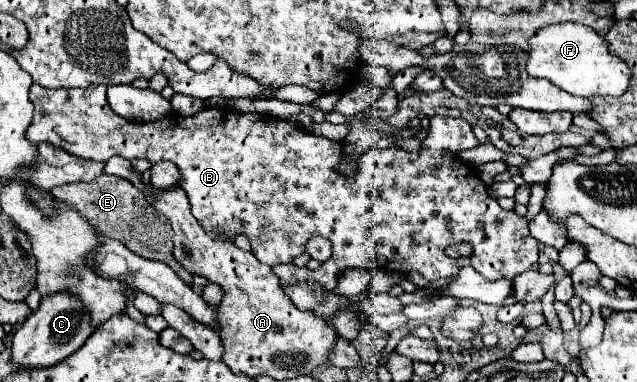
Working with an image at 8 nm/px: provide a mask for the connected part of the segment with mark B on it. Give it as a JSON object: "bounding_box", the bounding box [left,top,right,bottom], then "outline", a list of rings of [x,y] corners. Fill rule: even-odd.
{"bounding_box":[26,85,538,289],"outline":[[[32,85],[30,101],[34,103],[34,117],[26,131],[28,141],[46,141],[76,157],[92,161],[108,161],[114,155],[122,155],[124,159],[142,157],[150,163],[172,161],[182,173],[180,185],[188,193],[192,215],[202,223],[202,227],[218,235],[246,233],[256,257],[272,267],[292,263],[294,257],[304,253],[304,243],[316,235],[330,239],[332,257],[324,261],[320,269],[302,275],[302,279],[318,281],[326,289],[336,289],[340,273],[350,267],[394,271],[400,275],[418,271],[424,279],[436,281],[456,275],[462,265],[470,265],[480,275],[494,281],[502,277],[514,279],[538,261],[538,241],[530,235],[526,217],[502,209],[498,201],[490,197],[488,187],[472,167],[446,155],[446,151],[458,153],[480,145],[470,123],[464,119],[442,115],[431,117],[428,137],[420,153],[408,153],[398,147],[372,147],[360,155],[356,173],[344,175],[338,169],[344,161],[342,143],[314,135],[298,123],[272,115],[240,113],[230,107],[208,107],[190,117],[174,113],[150,123],[132,123],[110,109],[106,101],[106,85],[88,89],[42,89],[42,85]],[[458,243],[468,243],[472,253],[458,259],[446,257],[444,249]]]}

